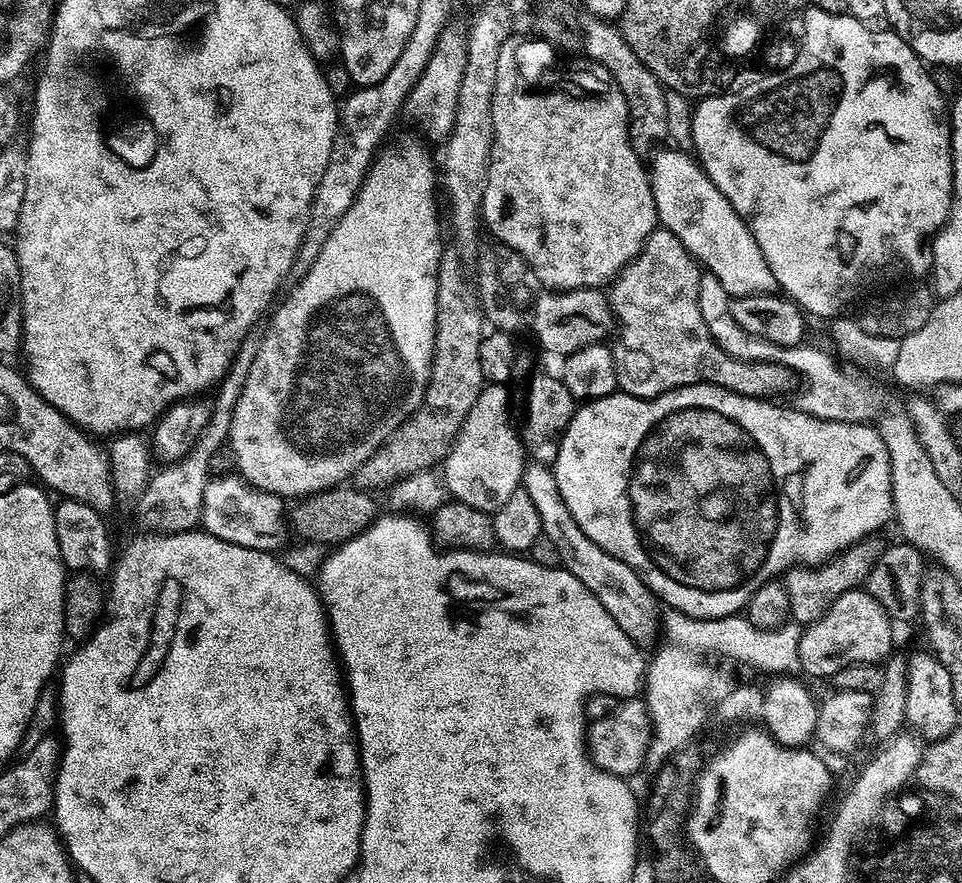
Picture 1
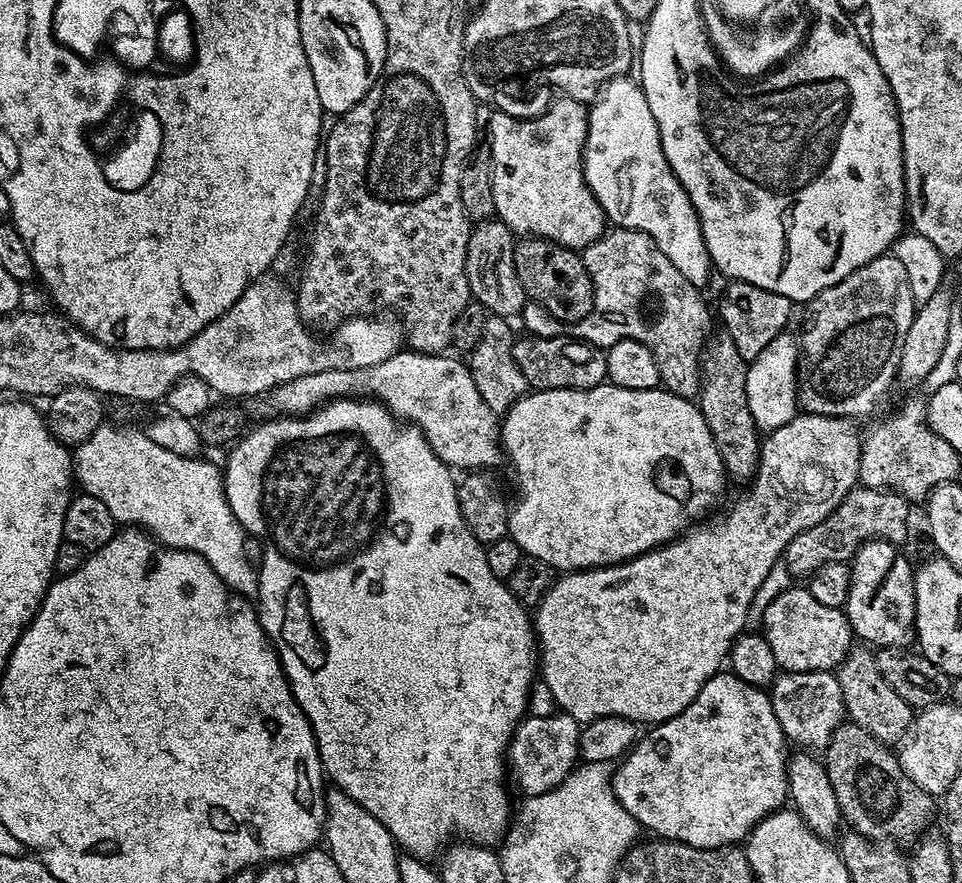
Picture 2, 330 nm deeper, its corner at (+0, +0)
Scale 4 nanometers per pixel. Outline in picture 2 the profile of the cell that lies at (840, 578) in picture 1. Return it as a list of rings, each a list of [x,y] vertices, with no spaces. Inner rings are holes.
[[[857,486],[822,522],[802,530],[784,548],[782,563],[788,567],[793,578],[811,578],[822,566],[830,562],[848,562],[856,551],[871,540],[888,540],[897,546],[903,545],[908,536],[909,501],[899,492],[882,488]]]

